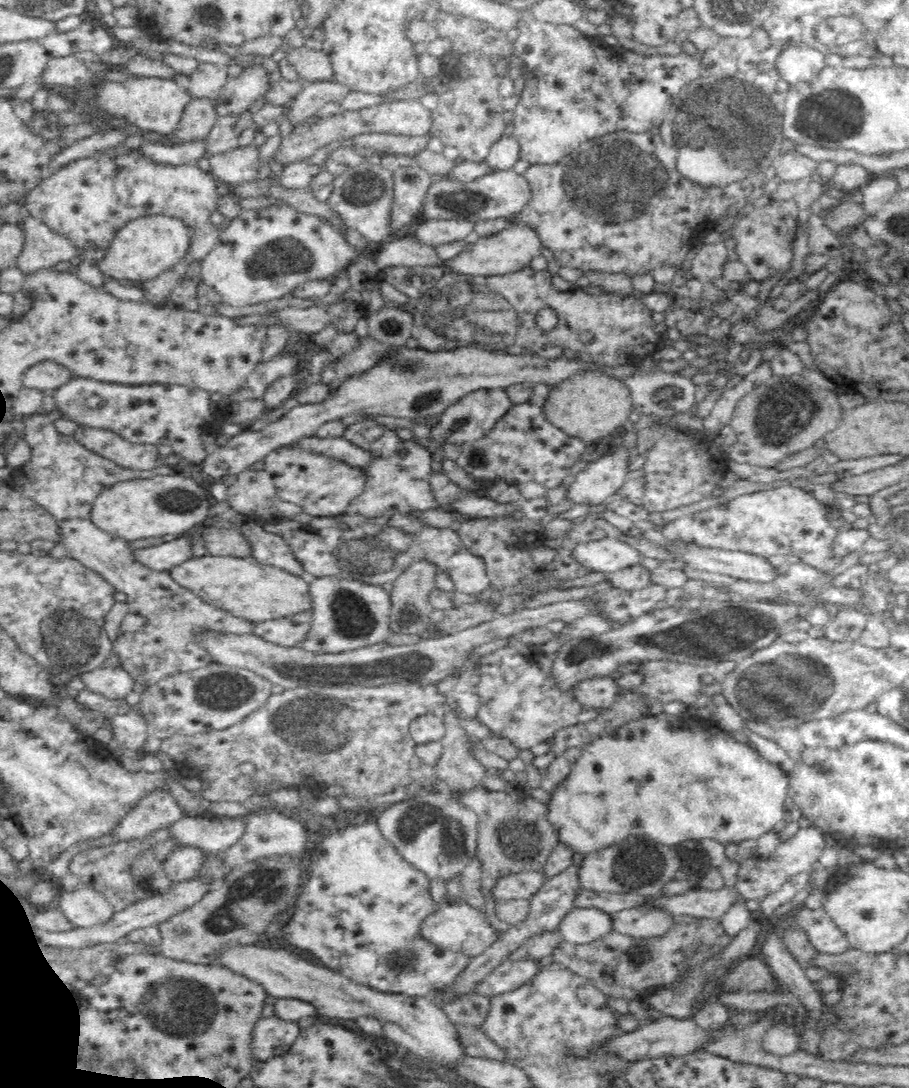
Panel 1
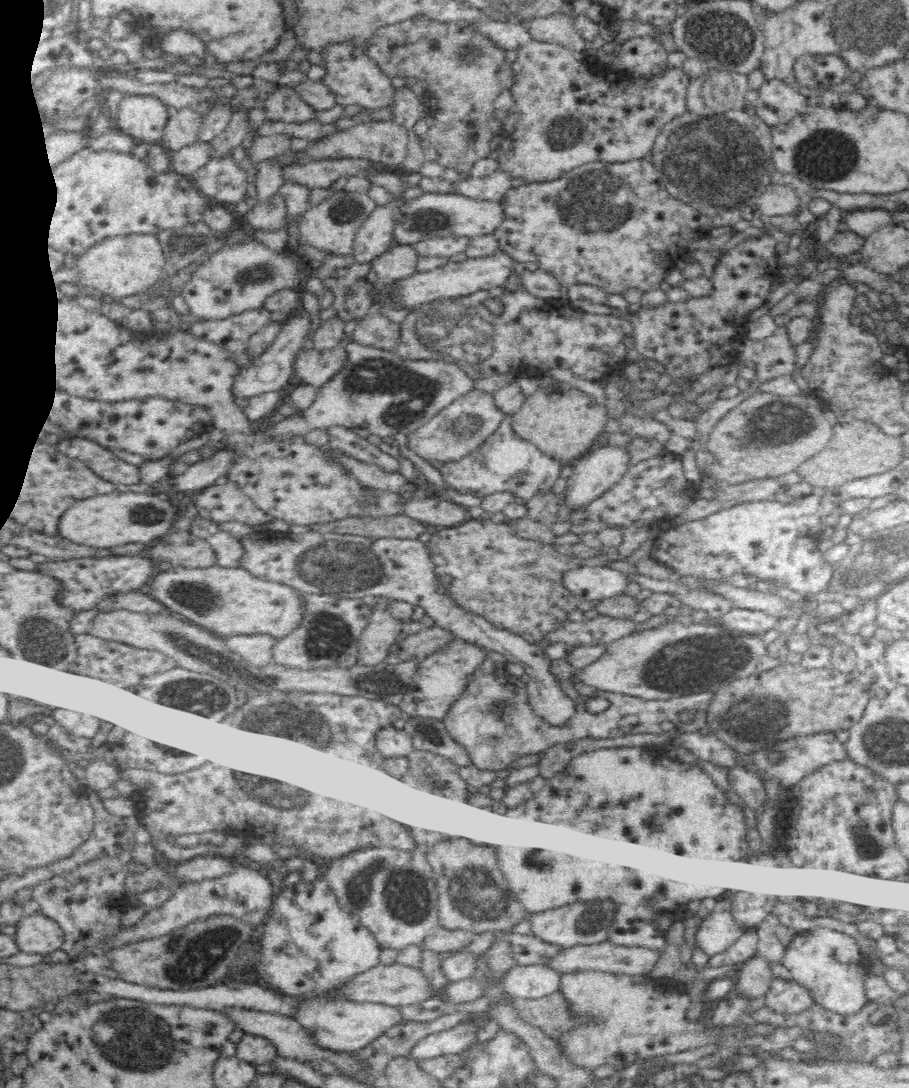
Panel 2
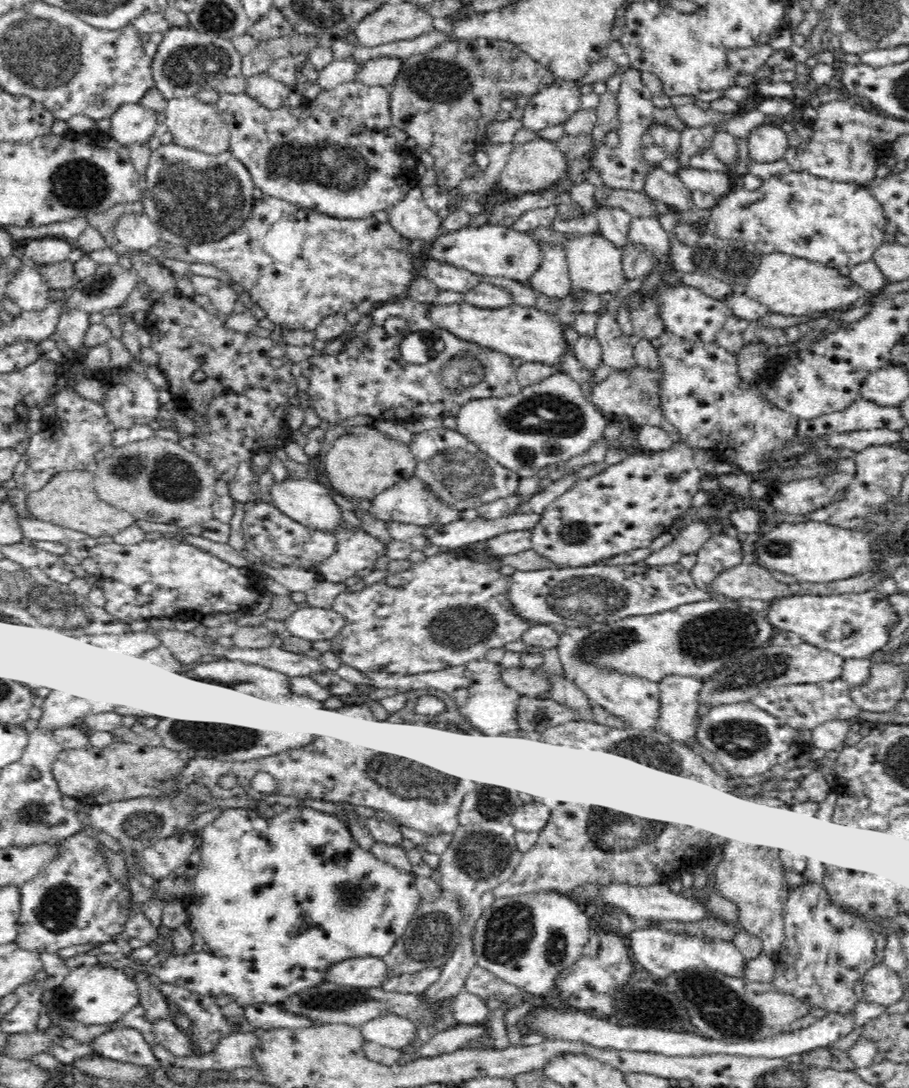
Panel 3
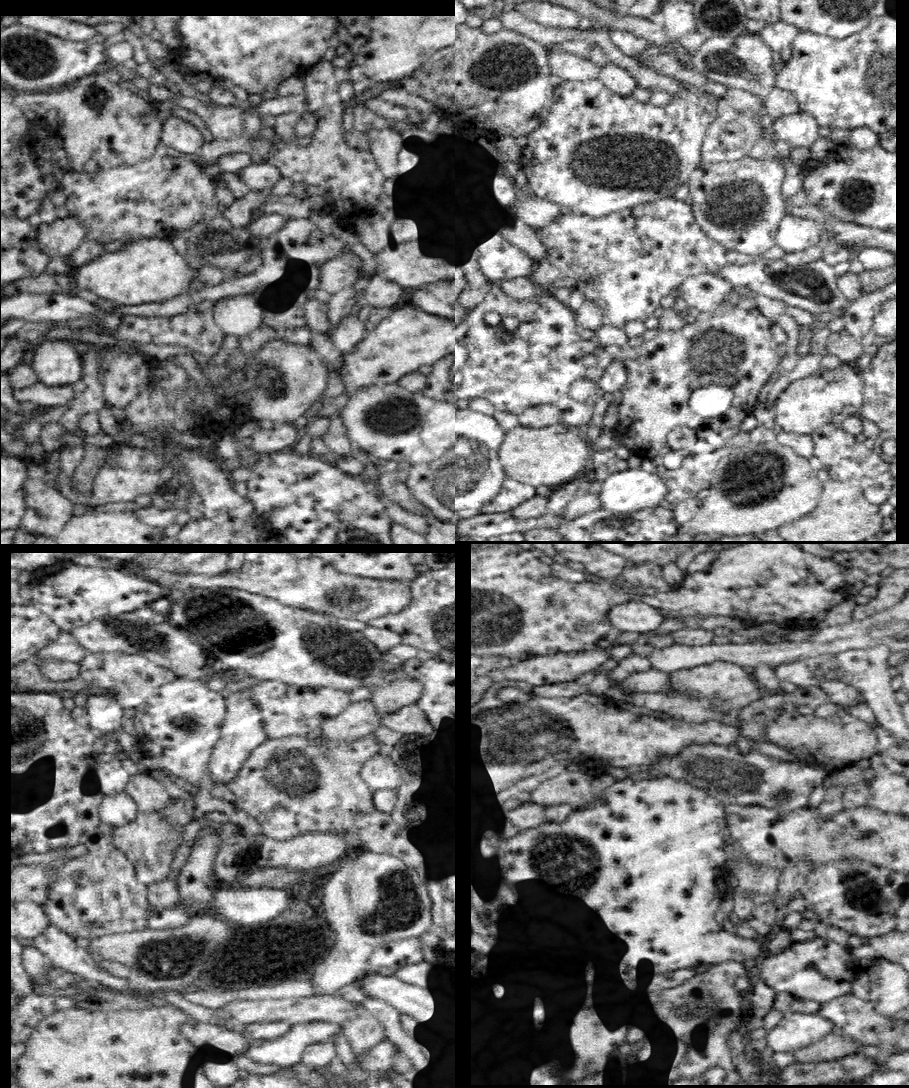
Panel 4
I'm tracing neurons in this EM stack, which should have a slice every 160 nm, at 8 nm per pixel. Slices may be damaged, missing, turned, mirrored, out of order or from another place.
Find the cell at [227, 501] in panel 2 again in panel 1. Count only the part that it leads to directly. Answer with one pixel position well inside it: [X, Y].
[253, 494]

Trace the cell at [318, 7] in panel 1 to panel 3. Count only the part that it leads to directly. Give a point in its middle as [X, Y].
[565, 25]

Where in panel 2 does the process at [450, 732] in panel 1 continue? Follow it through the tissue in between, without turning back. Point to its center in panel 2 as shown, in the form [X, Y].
[436, 783]

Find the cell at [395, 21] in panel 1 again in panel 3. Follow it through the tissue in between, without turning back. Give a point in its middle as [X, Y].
[555, 104]

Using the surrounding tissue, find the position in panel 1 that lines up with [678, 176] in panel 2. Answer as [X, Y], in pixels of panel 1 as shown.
[696, 149]

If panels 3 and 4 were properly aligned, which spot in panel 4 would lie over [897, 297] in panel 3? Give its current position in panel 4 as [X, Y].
[40, 278]

